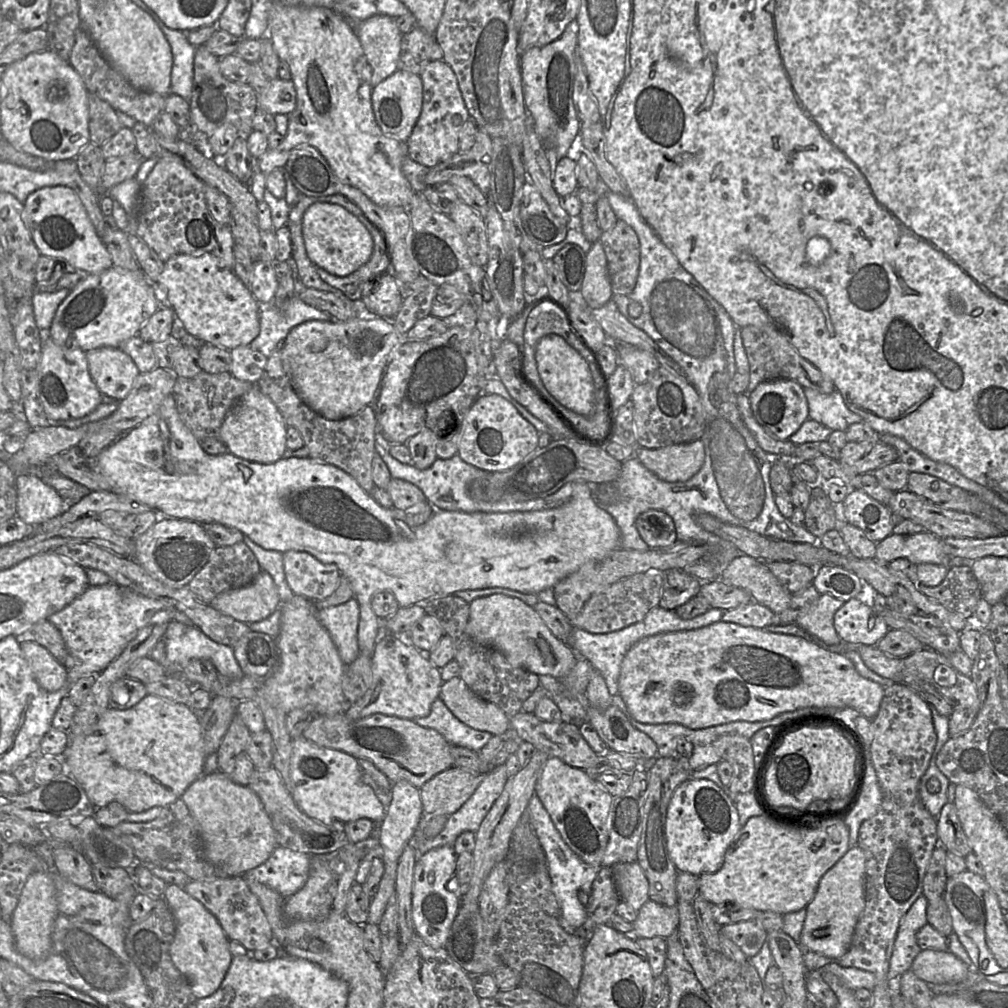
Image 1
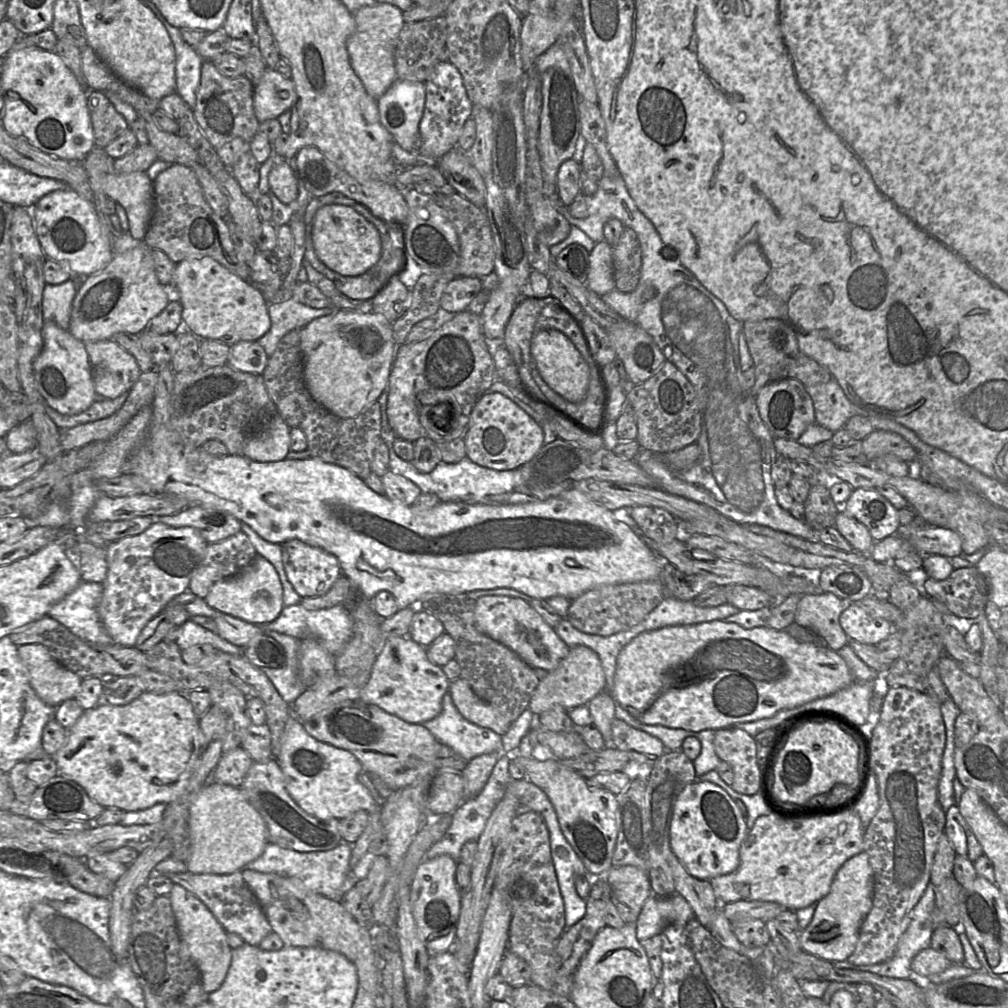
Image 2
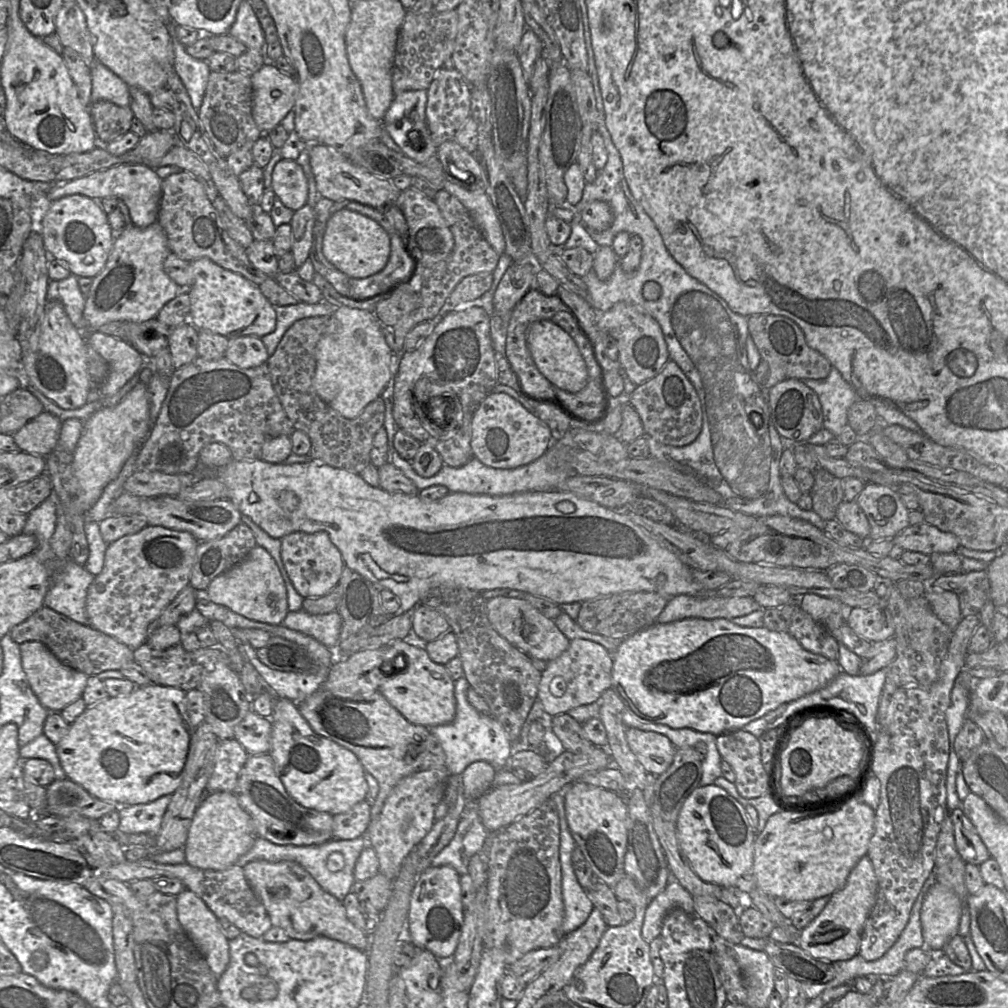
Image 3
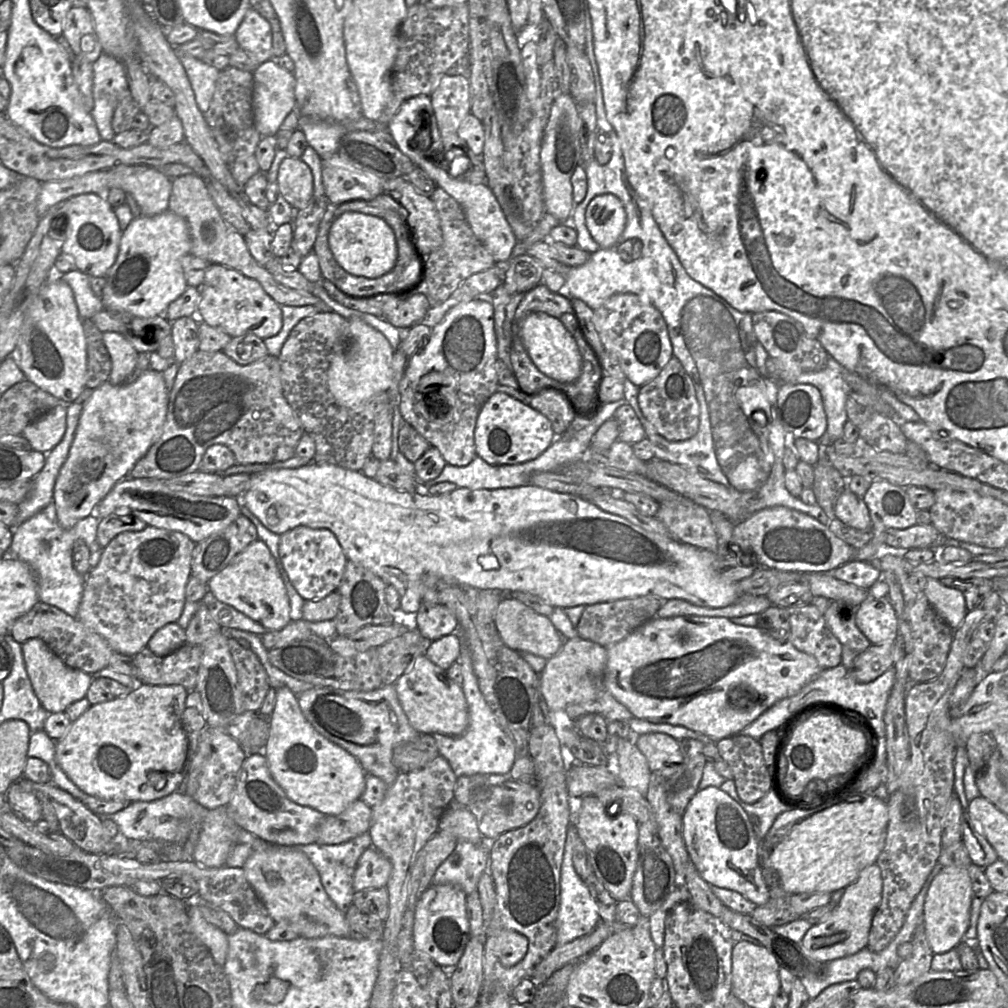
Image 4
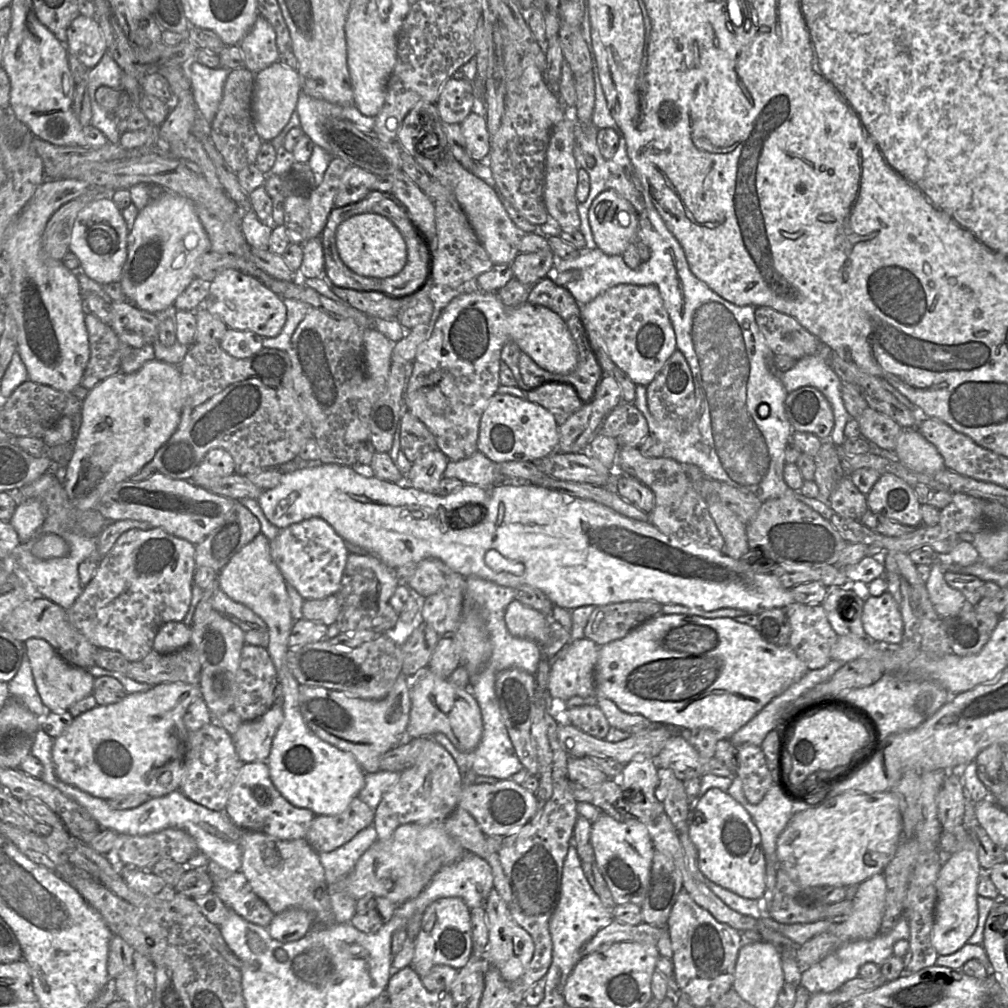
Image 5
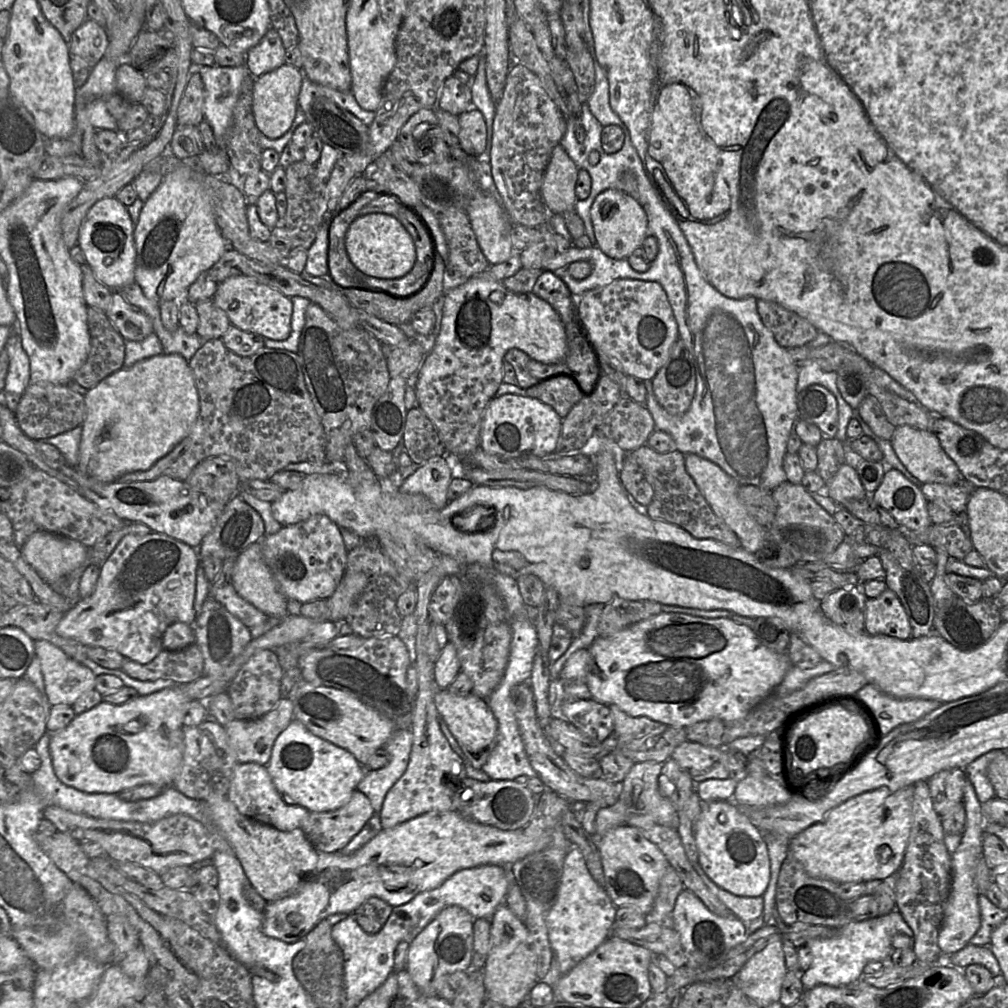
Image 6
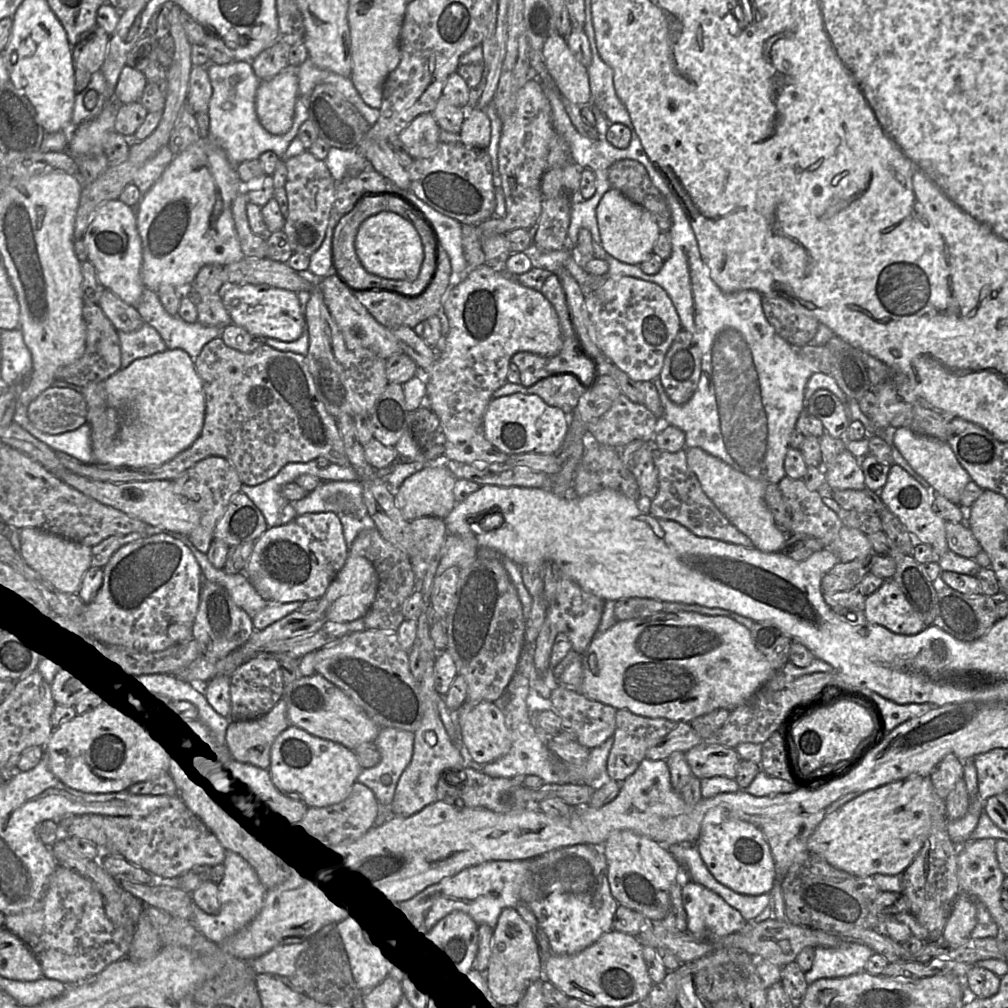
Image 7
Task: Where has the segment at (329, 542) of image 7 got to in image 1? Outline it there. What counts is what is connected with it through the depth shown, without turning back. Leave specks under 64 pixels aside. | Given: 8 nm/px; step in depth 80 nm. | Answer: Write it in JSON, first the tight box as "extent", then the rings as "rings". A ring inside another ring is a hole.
{"extent":[283,551,341,601],"rings":[[[303,551],[283,554],[284,573],[294,595],[321,601],[337,589],[341,573],[335,564],[324,564]]]}

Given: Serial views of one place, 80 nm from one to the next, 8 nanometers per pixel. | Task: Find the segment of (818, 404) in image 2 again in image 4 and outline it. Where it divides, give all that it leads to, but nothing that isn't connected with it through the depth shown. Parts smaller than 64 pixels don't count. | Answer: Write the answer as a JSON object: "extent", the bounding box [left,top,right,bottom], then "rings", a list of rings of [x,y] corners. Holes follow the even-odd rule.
{"extent":[789,357,851,443],"rings":[[[829,357],[822,370],[802,373],[789,382],[812,385],[819,390],[827,418],[826,433],[832,443],[843,437],[843,427],[848,420],[845,404],[851,389],[844,380],[842,371],[843,367],[834,358]]]}

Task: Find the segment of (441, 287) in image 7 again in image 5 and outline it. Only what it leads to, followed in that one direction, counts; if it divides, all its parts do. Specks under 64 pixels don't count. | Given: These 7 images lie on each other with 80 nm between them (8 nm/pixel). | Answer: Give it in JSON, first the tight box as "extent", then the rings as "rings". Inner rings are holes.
{"extent":[331,279,433,320],"rings":[[[430,279],[422,291],[402,299],[390,298],[370,291],[341,288],[333,284],[331,284],[331,289],[346,304],[366,314],[369,318],[394,320],[401,309],[414,306],[419,299],[429,297],[433,285],[433,281]]]}

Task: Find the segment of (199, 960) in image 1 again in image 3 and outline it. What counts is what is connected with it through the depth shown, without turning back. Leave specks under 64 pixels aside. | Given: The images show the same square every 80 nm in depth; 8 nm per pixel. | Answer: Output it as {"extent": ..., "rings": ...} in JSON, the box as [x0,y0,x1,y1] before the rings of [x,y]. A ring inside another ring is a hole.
{"extent":[176,888,229,977],"rings":[[[187,888],[176,896],[178,920],[211,971],[220,977],[229,960],[229,940],[221,930],[218,918],[206,904]]]}

